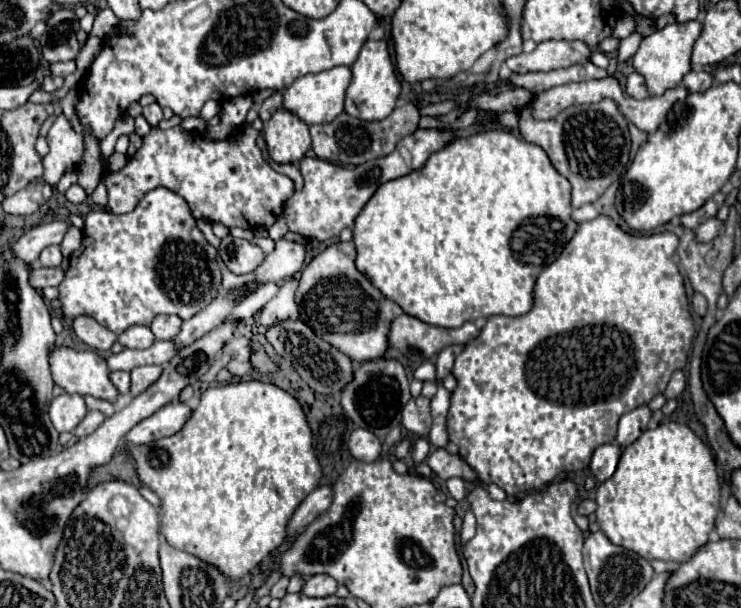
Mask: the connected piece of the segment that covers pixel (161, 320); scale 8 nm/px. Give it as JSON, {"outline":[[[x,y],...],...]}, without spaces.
{"outline":[[[160,314],[152,320],[150,330],[154,332],[156,340],[172,340],[180,332],[180,326],[182,326],[182,320],[178,316]]]}

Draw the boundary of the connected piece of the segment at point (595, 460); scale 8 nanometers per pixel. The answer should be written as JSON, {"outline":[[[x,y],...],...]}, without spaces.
{"outline":[[[602,444],[594,450],[592,460],[590,460],[590,472],[598,482],[604,482],[614,474],[620,452],[622,450],[616,444]]]}

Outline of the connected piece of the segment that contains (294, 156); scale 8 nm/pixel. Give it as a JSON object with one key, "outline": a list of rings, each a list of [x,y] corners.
{"outline":[[[280,108],[264,126],[268,154],[278,164],[298,164],[310,148],[308,124],[296,114]]]}

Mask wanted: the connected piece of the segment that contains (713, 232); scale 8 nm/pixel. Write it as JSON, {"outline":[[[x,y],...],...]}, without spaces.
{"outline":[[[718,218],[706,220],[704,224],[700,224],[700,226],[696,228],[696,240],[698,240],[698,242],[710,242],[710,240],[714,240],[714,238],[718,236],[718,232],[720,232],[722,226],[724,226],[724,222],[718,220]]]}

